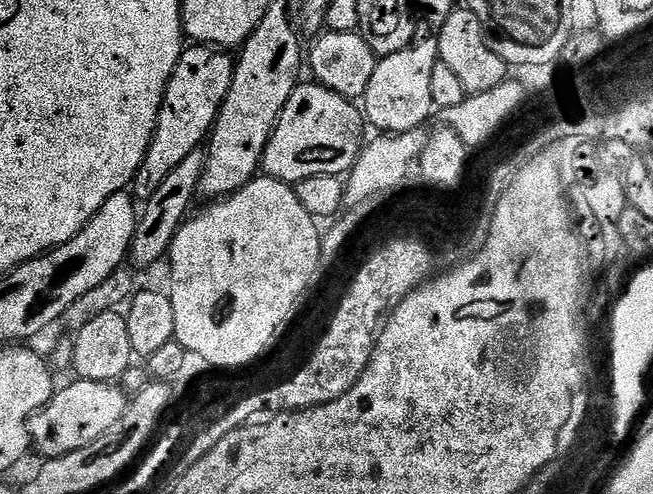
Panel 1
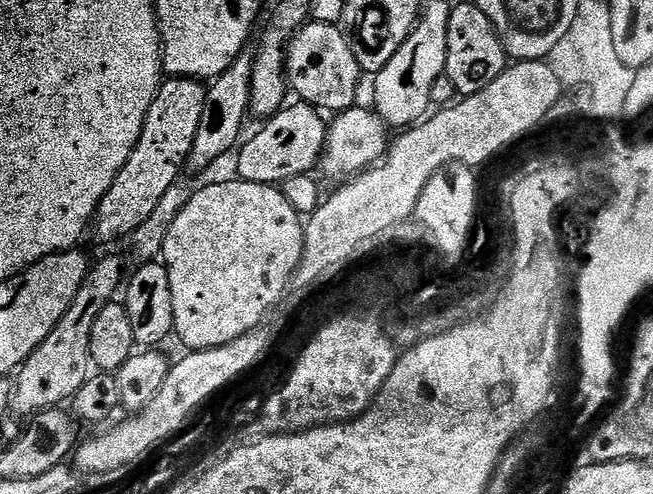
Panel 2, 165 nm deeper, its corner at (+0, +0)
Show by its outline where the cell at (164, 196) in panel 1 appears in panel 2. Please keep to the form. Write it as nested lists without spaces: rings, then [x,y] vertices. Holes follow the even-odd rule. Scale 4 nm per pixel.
[[[241,54],[222,75],[211,81],[206,106],[202,110],[202,122],[198,122],[198,134],[194,134],[188,155],[189,169],[204,172],[219,156],[226,155],[232,147],[235,149],[241,143],[240,131],[244,128],[244,119],[249,119],[252,107],[252,61],[251,55]]]

